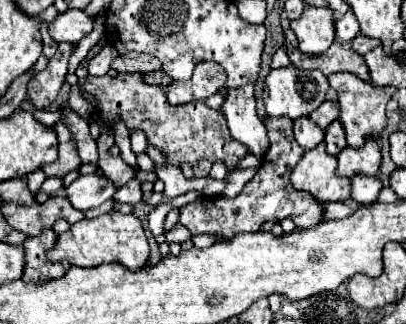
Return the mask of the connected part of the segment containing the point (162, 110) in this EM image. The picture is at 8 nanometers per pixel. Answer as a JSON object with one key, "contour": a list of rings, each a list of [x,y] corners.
{"contour":[[[117,74],[117,76],[87,76],[87,78],[81,78],[79,80],[79,88],[93,96],[95,100],[95,108],[99,112],[99,118],[103,122],[107,122],[111,128],[115,126],[117,120],[121,120],[131,132],[133,130],[141,130],[145,132],[147,136],[147,142],[165,150],[167,158],[169,158],[169,164],[175,164],[175,166],[181,166],[183,162],[189,162],[189,164],[195,164],[199,158],[209,158],[211,162],[215,160],[223,160],[229,170],[237,168],[237,162],[249,152],[247,146],[235,142],[229,134],[229,128],[227,128],[227,122],[223,118],[223,114],[219,110],[211,110],[205,106],[205,102],[189,102],[189,104],[179,104],[179,106],[173,106],[167,102],[167,96],[163,92],[161,86],[153,86],[153,84],[147,84],[143,80],[141,74]]]}

